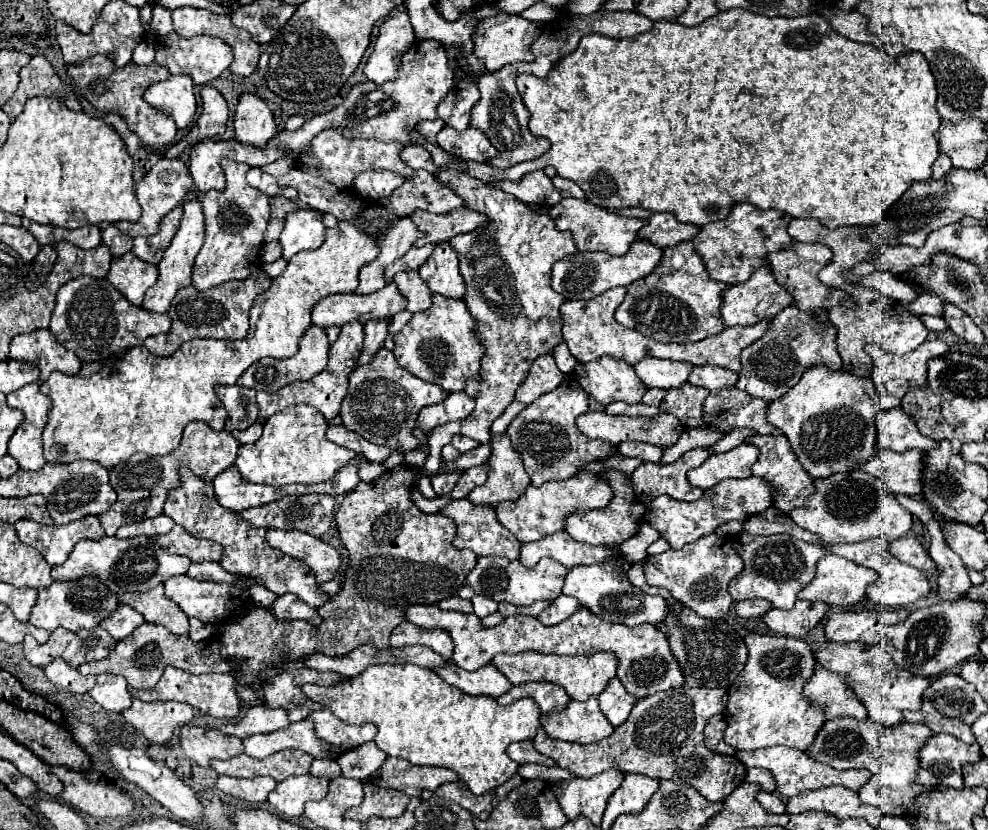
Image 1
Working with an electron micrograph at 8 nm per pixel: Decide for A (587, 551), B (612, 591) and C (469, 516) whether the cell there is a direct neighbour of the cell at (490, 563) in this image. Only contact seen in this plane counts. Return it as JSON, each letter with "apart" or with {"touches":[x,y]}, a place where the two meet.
{"A":{"touches":[542,558]},"B":{"touches":[563,581]},"C":{"touches":[498,556]}}

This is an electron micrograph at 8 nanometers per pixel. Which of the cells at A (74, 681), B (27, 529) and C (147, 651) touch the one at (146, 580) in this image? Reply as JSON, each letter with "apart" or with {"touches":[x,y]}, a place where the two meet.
{"A":"apart","B":{"touches":[74,546]},"C":"apart"}

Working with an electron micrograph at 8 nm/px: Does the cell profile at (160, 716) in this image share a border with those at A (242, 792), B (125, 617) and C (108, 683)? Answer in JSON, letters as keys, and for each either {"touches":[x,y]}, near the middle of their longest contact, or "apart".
{"A":"apart","B":"apart","C":{"touches":[129,707]}}

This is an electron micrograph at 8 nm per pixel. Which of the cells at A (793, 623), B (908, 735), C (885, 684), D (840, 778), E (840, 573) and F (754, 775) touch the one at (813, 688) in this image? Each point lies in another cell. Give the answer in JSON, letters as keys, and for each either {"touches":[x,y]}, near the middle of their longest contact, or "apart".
{"A":"apart","B":{"touches":[848,716]},"C":{"touches":[849,686]},"D":"apart","E":"apart","F":"apart"}

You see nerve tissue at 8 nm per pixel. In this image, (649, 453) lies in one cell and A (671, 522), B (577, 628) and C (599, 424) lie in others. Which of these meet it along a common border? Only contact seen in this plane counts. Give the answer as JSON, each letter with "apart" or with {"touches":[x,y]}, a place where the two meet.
{"A":"apart","B":"apart","C":{"touches":[641,441]}}

